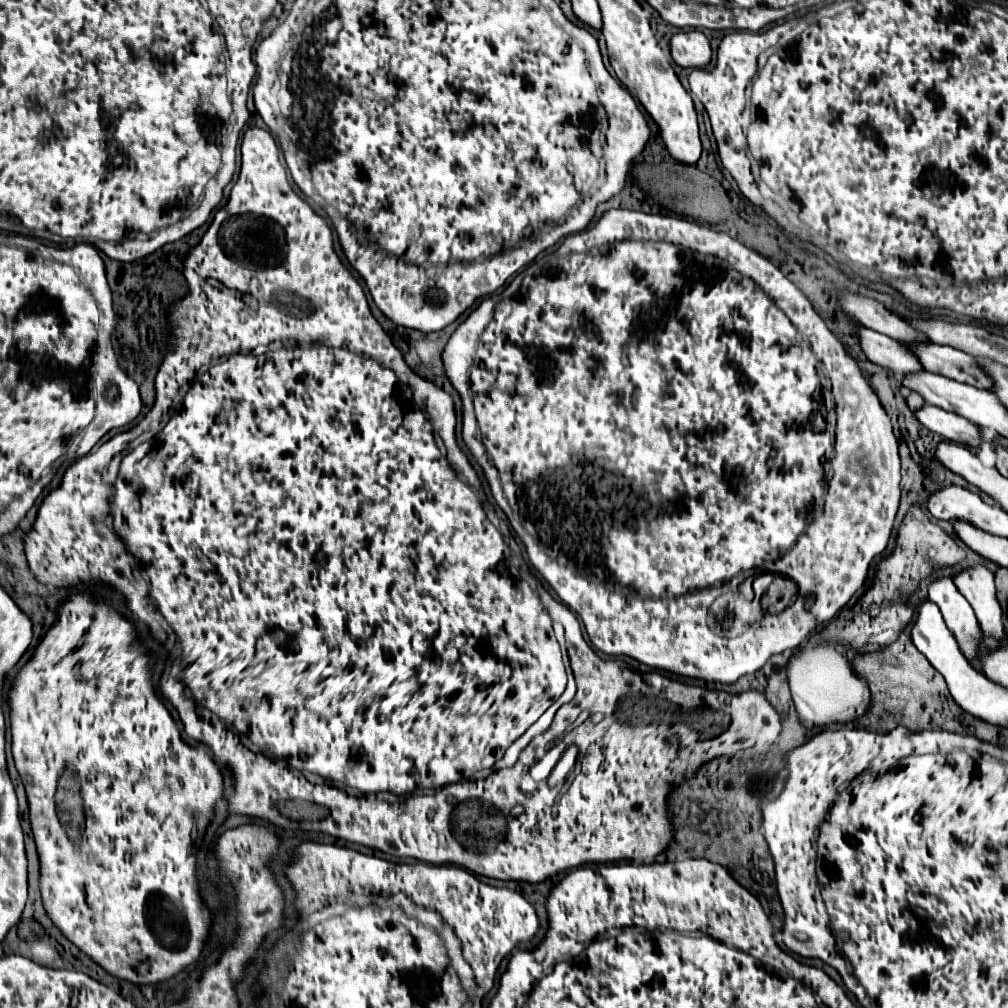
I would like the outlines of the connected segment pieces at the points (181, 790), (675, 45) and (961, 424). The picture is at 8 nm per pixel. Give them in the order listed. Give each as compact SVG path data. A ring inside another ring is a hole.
M76 593L72 595L60 609L58 619L52 625L52 629L46 633L46 637L36 647L34 657L22 667L18 677L14 679L12 691L10 691L10 723L12 723L12 753L16 761L16 769L24 781L28 805L30 805L30 823L34 831L34 841L40 855L40 891L44 899L46 913L56 923L56 927L86 955L90 955L98 965L102 965L108 973L132 981L132 983L158 983L164 981L190 963L194 963L202 951L202 945L208 935L210 927L210 911L202 905L198 887L196 887L196 855L194 845L200 843L206 825L210 823L212 809L216 801L222 797L222 773L218 765L204 753L202 747L190 747L178 737L178 727L174 719L170 717L168 709L162 705L162 701L156 697L154 687L150 683L150 669L152 663L144 655L144 649L136 643L134 625L126 621L120 613L116 613L110 605L98 601L90 593ZM64 769L76 769L82 795L84 795L84 807L86 807L86 825L84 835L76 843L68 837L66 829L56 815L56 781L60 777L60 771Z
M690 31L690 33L678 33L670 41L672 59L676 65L688 69L704 69L712 59L712 47L710 41L702 31Z
M922 405L918 411L914 411L914 417L926 429L942 435L948 441L962 443L968 447L980 447L980 427L956 413L944 411L934 405Z

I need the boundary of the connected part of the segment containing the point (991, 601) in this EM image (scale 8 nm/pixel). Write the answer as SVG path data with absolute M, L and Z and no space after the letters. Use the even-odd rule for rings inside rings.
M978 563L976 567L962 569L960 573L956 573L954 585L972 605L982 631L992 637L1002 637L1002 609L996 599L994 573L986 565Z

